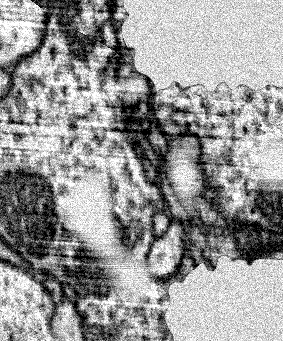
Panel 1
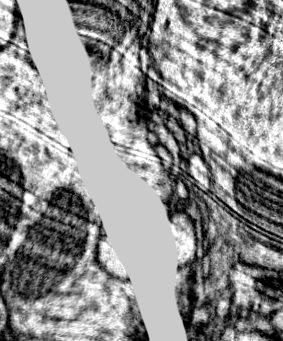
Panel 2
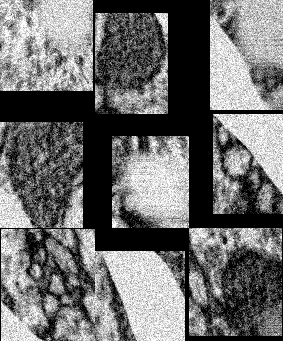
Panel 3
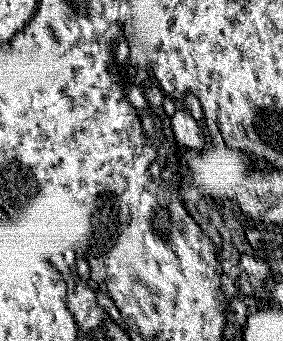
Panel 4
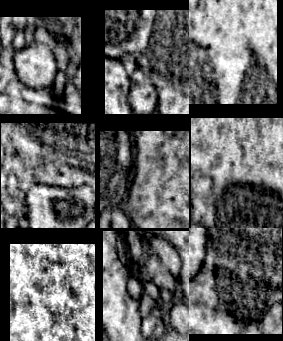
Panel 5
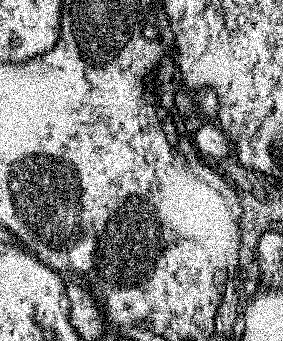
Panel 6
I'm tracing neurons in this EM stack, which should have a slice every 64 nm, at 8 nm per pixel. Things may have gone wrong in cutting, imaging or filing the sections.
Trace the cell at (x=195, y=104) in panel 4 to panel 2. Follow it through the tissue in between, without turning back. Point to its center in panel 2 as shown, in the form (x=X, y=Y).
(x=188, y=122)

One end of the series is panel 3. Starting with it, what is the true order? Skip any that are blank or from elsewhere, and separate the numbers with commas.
3, 5, 2, 6, 1, 4

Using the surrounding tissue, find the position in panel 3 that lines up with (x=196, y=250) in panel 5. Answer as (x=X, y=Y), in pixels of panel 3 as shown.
(x=0, y=130)

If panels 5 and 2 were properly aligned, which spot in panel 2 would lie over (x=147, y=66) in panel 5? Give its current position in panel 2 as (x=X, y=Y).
(x=8, y=278)

